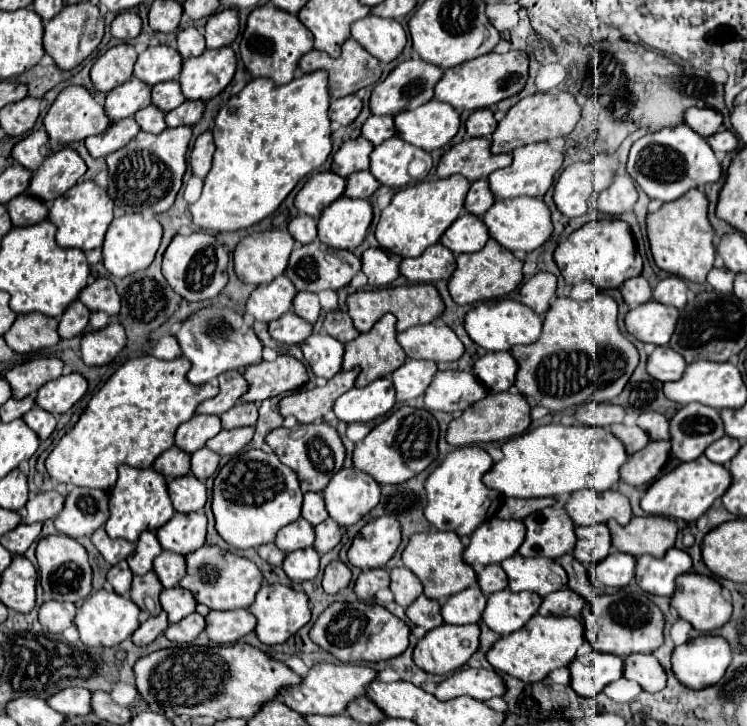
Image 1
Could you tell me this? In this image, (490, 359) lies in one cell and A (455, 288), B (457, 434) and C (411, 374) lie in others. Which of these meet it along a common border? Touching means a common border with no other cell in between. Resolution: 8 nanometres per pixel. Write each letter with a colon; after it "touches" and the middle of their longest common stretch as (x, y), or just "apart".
A: apart
B: touches (498, 392)
C: apart

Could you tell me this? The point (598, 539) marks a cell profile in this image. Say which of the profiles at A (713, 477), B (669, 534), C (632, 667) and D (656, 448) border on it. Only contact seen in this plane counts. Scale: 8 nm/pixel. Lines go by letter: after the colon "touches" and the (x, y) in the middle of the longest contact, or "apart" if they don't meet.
A: apart
B: touches (610, 536)
C: apart
D: apart

